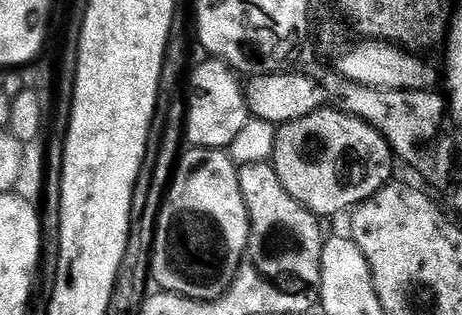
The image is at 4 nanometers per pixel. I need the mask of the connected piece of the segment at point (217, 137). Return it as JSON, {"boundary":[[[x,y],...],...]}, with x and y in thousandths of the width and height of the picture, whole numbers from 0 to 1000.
{"boundary":[[[457,190],[450,210],[431,210],[413,235],[416,311],[405,324],[405,438],[416,467],[452,476],[498,467],[506,435],[537,387],[535,302],[491,210],[498,206],[489,194]]]}

